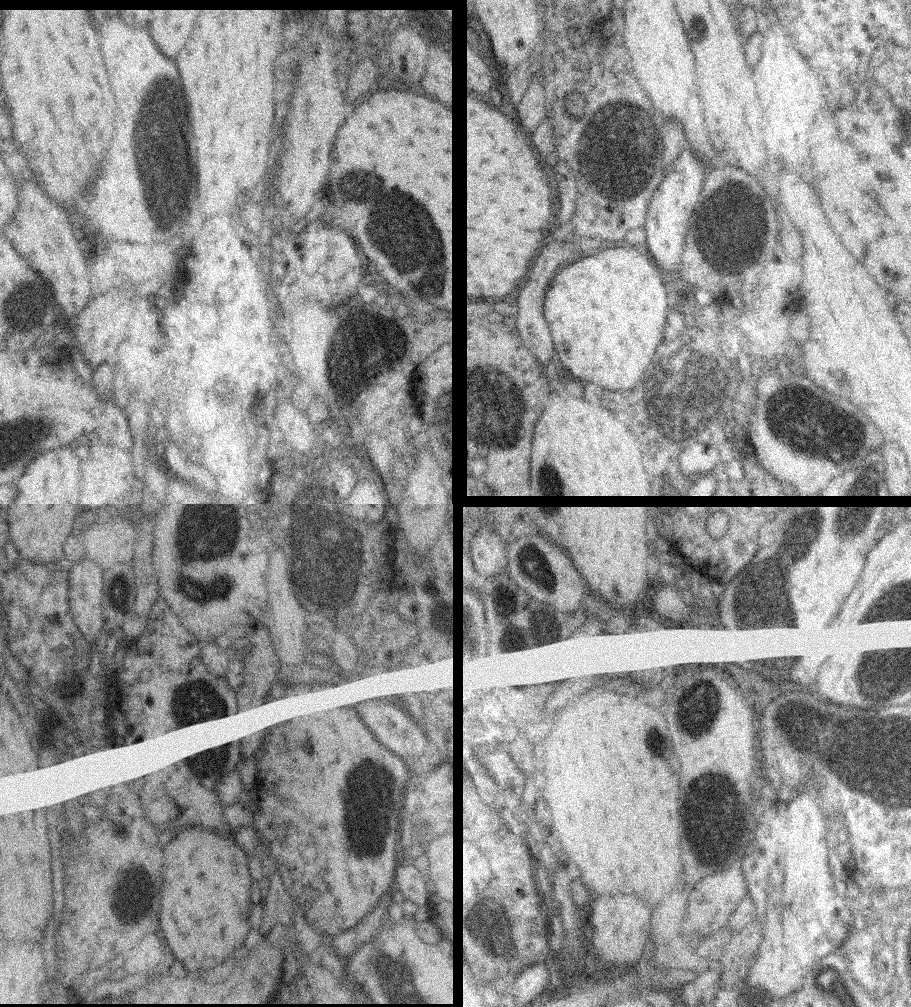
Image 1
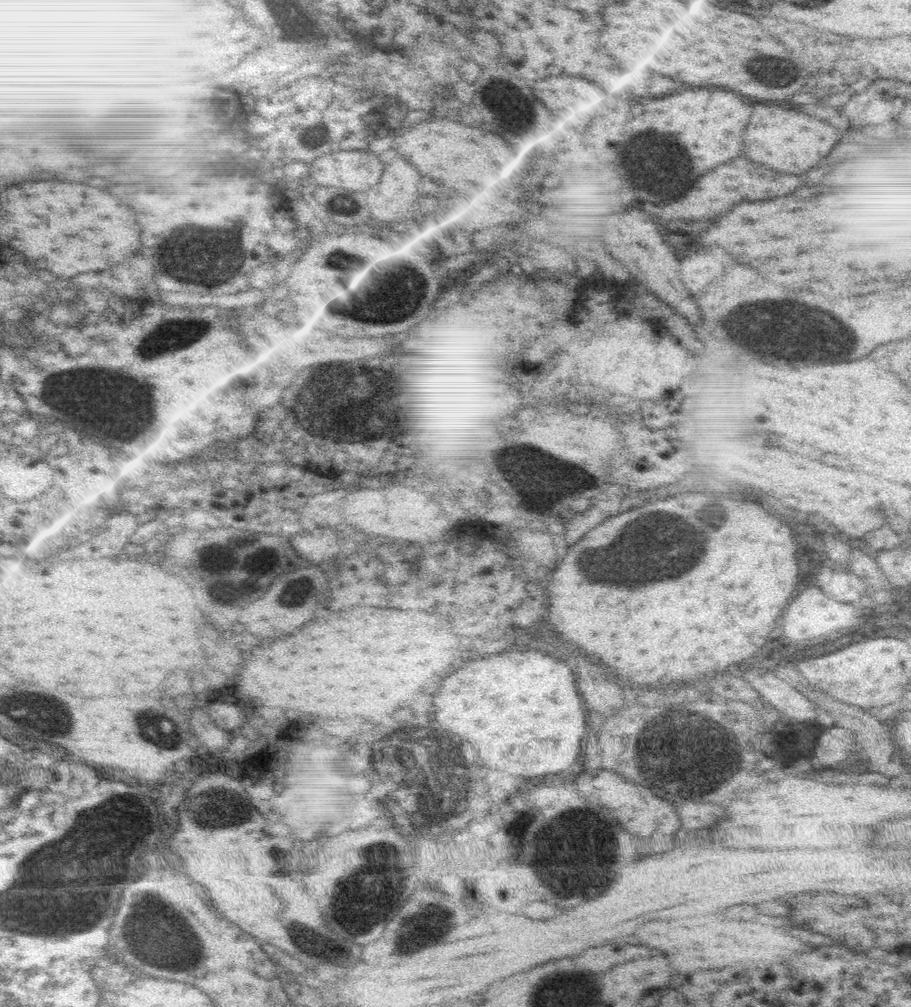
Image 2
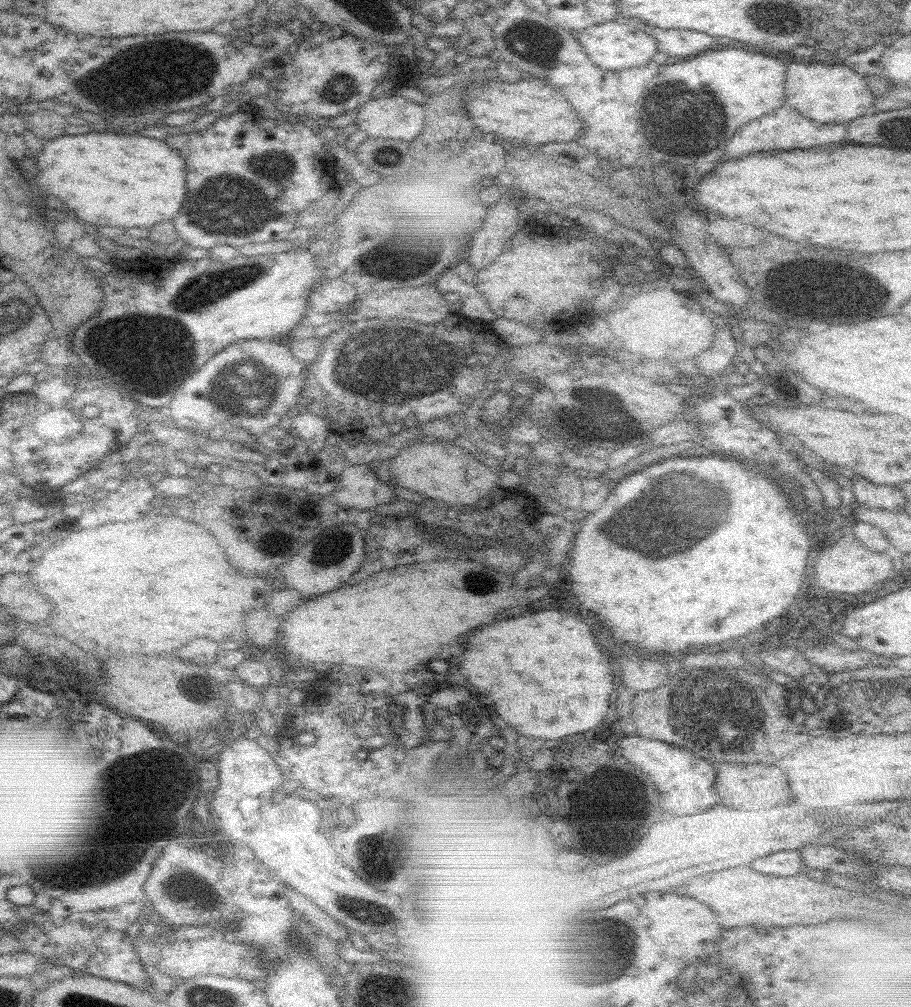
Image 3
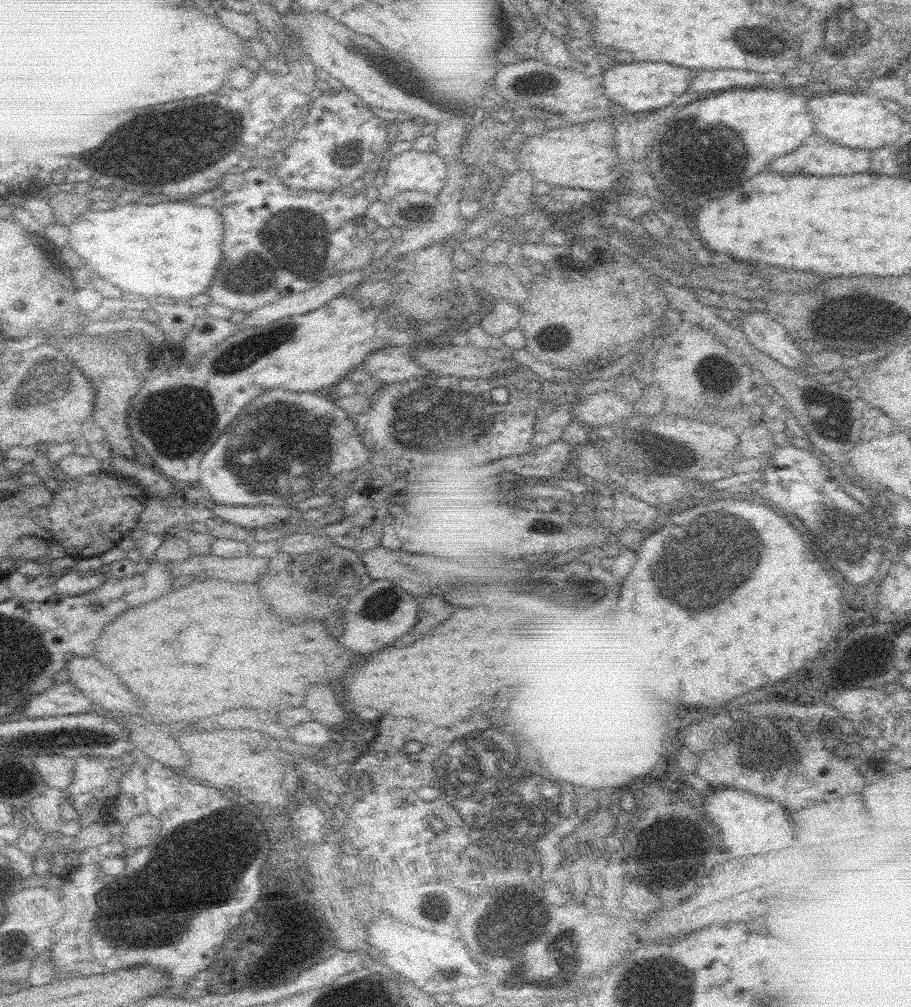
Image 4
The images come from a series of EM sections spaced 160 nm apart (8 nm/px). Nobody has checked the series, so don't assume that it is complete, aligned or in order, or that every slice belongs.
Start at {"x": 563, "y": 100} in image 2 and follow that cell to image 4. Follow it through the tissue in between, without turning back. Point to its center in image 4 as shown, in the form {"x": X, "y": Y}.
{"x": 637, "y": 88}

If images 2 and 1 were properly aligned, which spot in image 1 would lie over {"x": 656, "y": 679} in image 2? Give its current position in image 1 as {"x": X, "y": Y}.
{"x": 549, "y": 189}

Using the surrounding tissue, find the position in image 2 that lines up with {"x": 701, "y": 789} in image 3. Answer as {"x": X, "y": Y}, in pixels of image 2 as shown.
{"x": 675, "y": 834}

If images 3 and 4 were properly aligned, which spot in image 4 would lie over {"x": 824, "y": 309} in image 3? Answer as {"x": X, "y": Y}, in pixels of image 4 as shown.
{"x": 850, "y": 338}

